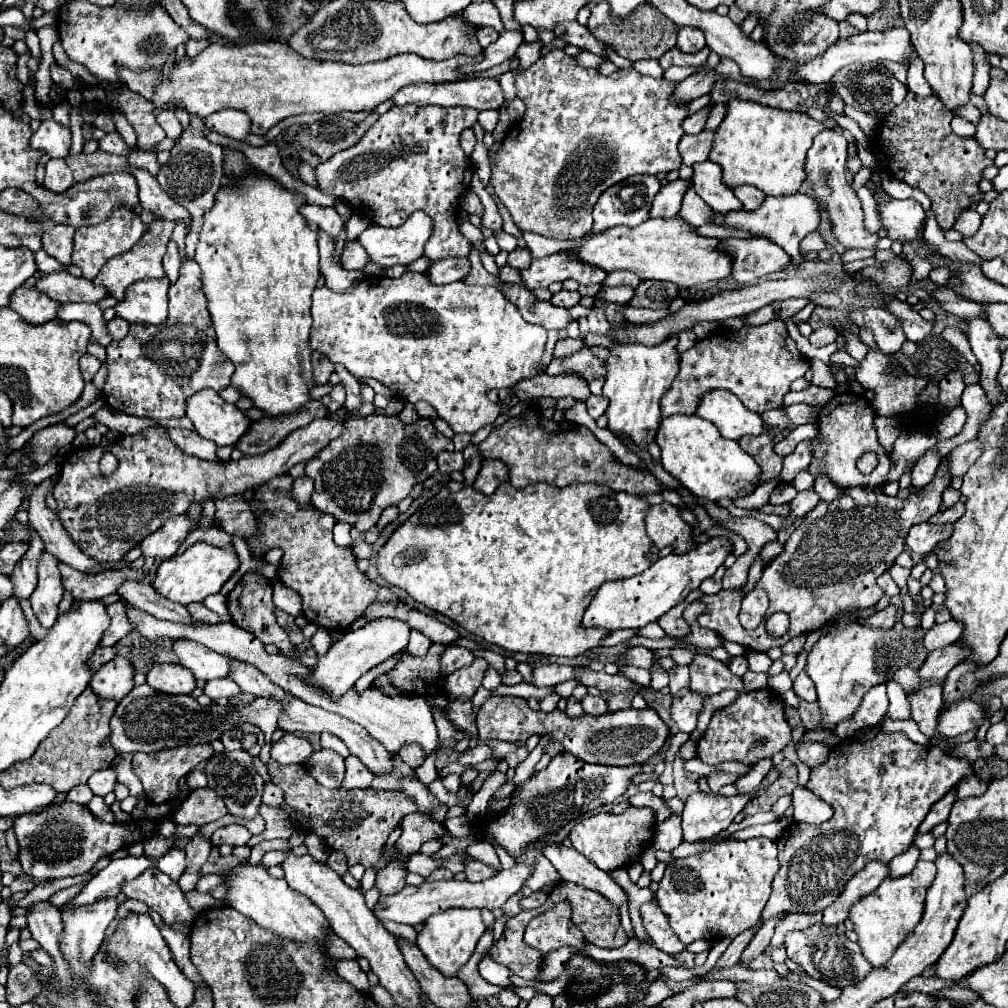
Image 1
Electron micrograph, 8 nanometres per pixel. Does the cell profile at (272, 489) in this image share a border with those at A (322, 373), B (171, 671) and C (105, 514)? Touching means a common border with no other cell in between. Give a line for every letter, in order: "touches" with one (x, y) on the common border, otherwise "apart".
A: apart
B: apart
C: touches (270, 479)

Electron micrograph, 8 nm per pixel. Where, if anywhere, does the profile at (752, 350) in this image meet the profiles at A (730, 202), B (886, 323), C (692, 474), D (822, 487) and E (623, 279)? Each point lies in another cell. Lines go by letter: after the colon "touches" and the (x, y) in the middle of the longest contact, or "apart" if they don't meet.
A: apart
B: apart
C: touches (678, 414)
D: apart
E: apart

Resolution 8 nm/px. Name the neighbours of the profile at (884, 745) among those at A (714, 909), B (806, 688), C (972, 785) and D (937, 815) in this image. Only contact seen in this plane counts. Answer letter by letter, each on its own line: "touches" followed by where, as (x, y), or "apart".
A: touches (773, 879)
B: apart
C: touches (961, 778)
D: touches (931, 806)

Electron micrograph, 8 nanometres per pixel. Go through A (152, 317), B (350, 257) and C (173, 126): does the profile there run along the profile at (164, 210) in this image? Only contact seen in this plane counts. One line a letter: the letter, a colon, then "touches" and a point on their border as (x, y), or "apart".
A: apart
B: apart
C: apart

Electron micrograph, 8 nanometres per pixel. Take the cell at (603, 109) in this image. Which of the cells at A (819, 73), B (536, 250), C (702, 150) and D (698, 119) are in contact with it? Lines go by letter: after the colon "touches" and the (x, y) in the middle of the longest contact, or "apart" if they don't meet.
A: apart
B: touches (550, 237)
C: touches (678, 149)
D: touches (681, 126)

